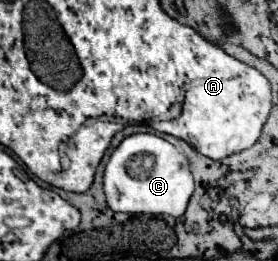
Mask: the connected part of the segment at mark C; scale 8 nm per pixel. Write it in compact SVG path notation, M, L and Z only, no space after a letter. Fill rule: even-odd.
M131 134L113 150L105 166L103 190L107 206L113 212L151 216L169 214L177 218L183 216L193 194L193 176L187 158L173 144L157 134Z

